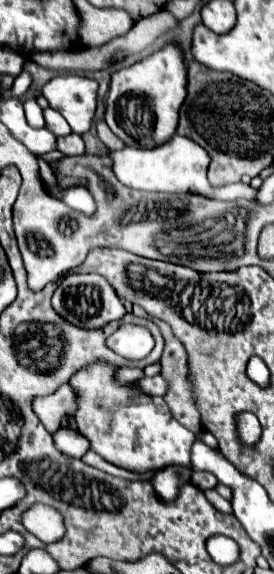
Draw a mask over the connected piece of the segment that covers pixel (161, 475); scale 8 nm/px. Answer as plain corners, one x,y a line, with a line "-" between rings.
168,465
164,469
160,469
154,477
152,477
152,485
156,489
156,493
170,501
178,495
178,489
180,485
188,483
190,481
190,469
184,469
184,467
176,467
176,465

